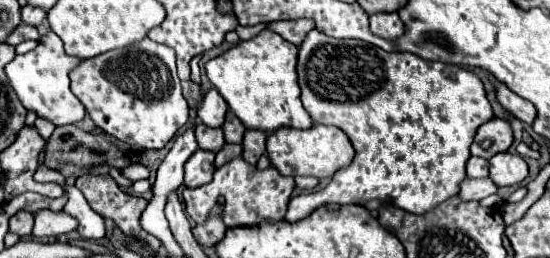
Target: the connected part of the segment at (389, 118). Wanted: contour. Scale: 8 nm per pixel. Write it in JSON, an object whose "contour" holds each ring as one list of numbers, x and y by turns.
{"contour":[[312,30,308,32,308,36,304,38,304,42,300,44,300,52,298,52,298,84,302,88,302,104,304,108,308,110,308,114,312,116,312,120,316,124,332,124,332,126,338,126,348,138,350,142,354,144,354,150,356,150,356,156,352,160,350,166,346,168,340,168,330,184,320,190,320,192,314,192,314,194,302,194,302,196,296,196,290,200,290,206,288,206,288,212,284,216,286,222,296,222,300,218,306,218,320,206,324,204,364,204,368,200,382,200,382,202,390,202,406,212,412,212,412,214,420,214,420,212,428,212,428,208,434,208,436,204,440,204,440,200,448,200,452,196,456,196,458,192,458,184,466,178,464,174,464,168,466,168,466,160,470,158,470,144,474,140,474,134,478,130,478,126,482,126,486,120,492,120,494,114,492,114,492,106,486,98,486,92,484,92,484,86,482,86,482,80,466,70,466,68,460,68,460,66,452,66,452,64,444,64,444,62,426,62,414,54,406,54,406,52,386,52,386,50,380,50,376,46,370,46,368,42,360,42,360,40,338,40,338,38,330,38,330,36,324,36,322,32,318,30]]}

